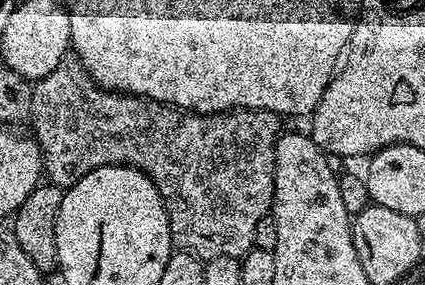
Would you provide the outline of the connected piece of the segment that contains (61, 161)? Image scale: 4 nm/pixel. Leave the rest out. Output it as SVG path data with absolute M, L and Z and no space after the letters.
M65 57L60 64L46 77L35 80L32 89L32 117L30 120L31 134L40 145L40 153L44 157L44 171L53 184L61 189L73 187L83 175L99 167L116 165L118 167L137 167L144 171L154 181L158 193L164 198L164 208L170 221L172 245L177 251L185 251L197 255L205 261L214 257L234 257L240 259L254 246L254 229L258 229L258 221L269 218L274 197L274 177L276 176L276 141L282 134L281 120L272 111L245 111L237 109L222 115L193 115L181 111L166 103L159 103L153 99L142 99L139 95L121 95L118 91L106 91L97 87L96 82L86 73L86 69L75 57Z

